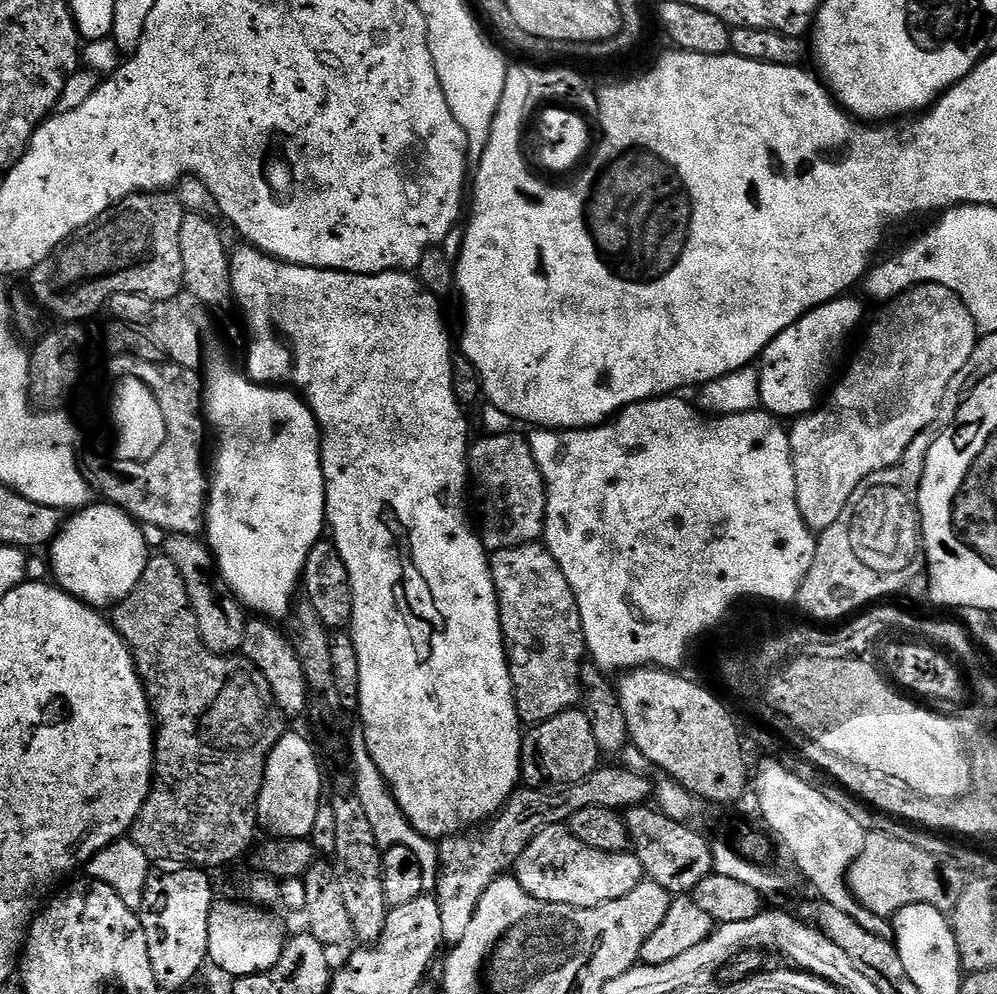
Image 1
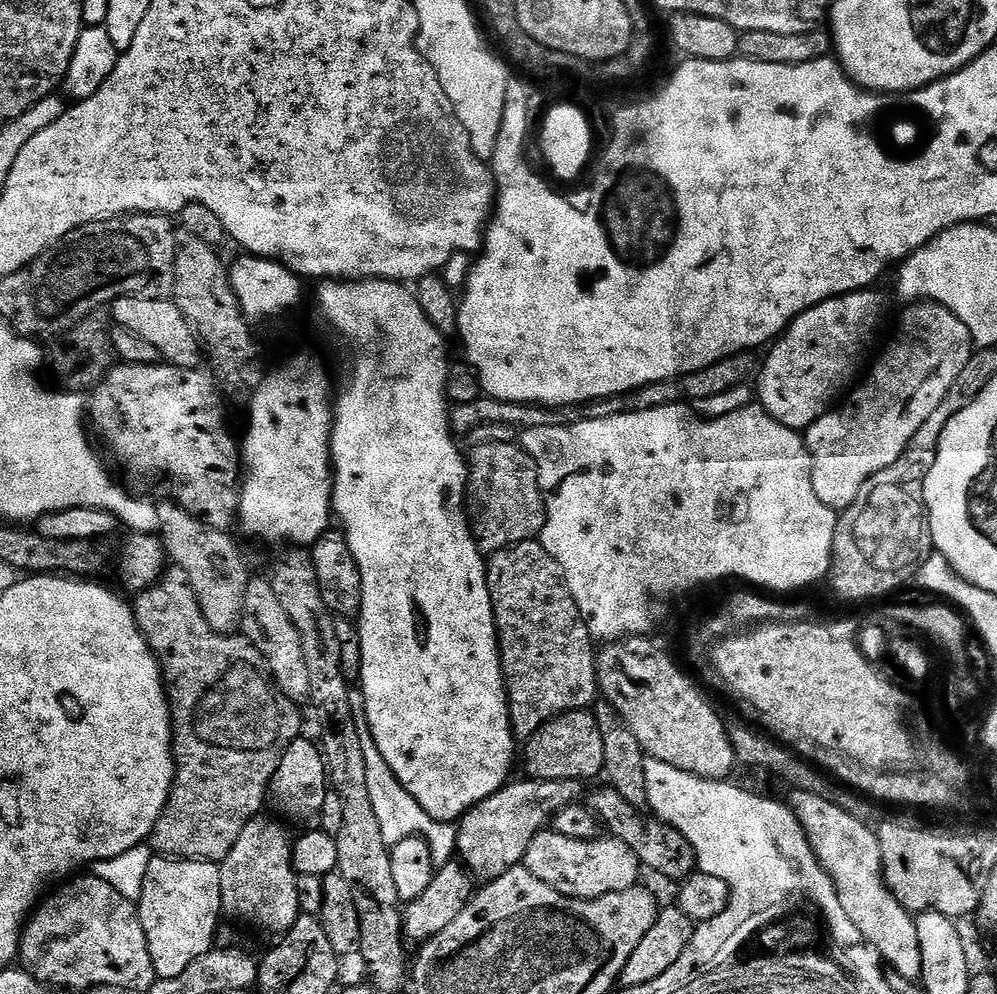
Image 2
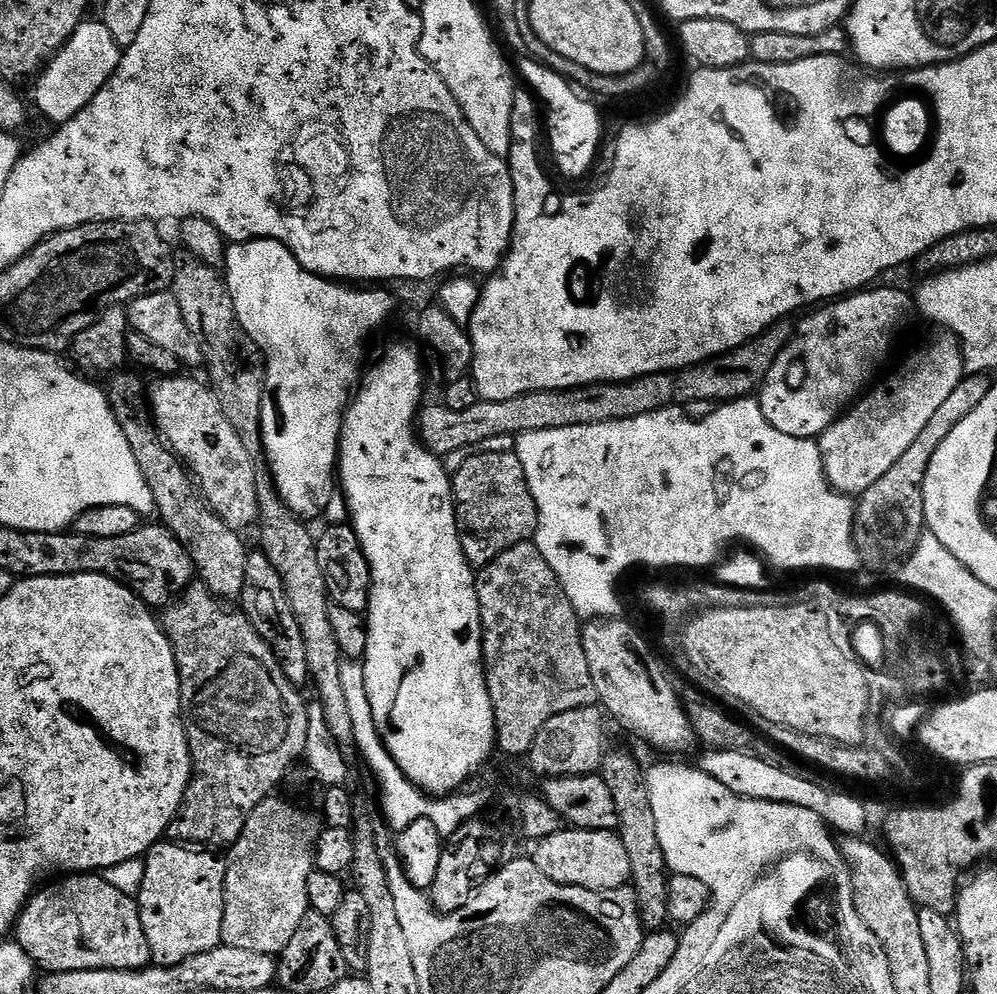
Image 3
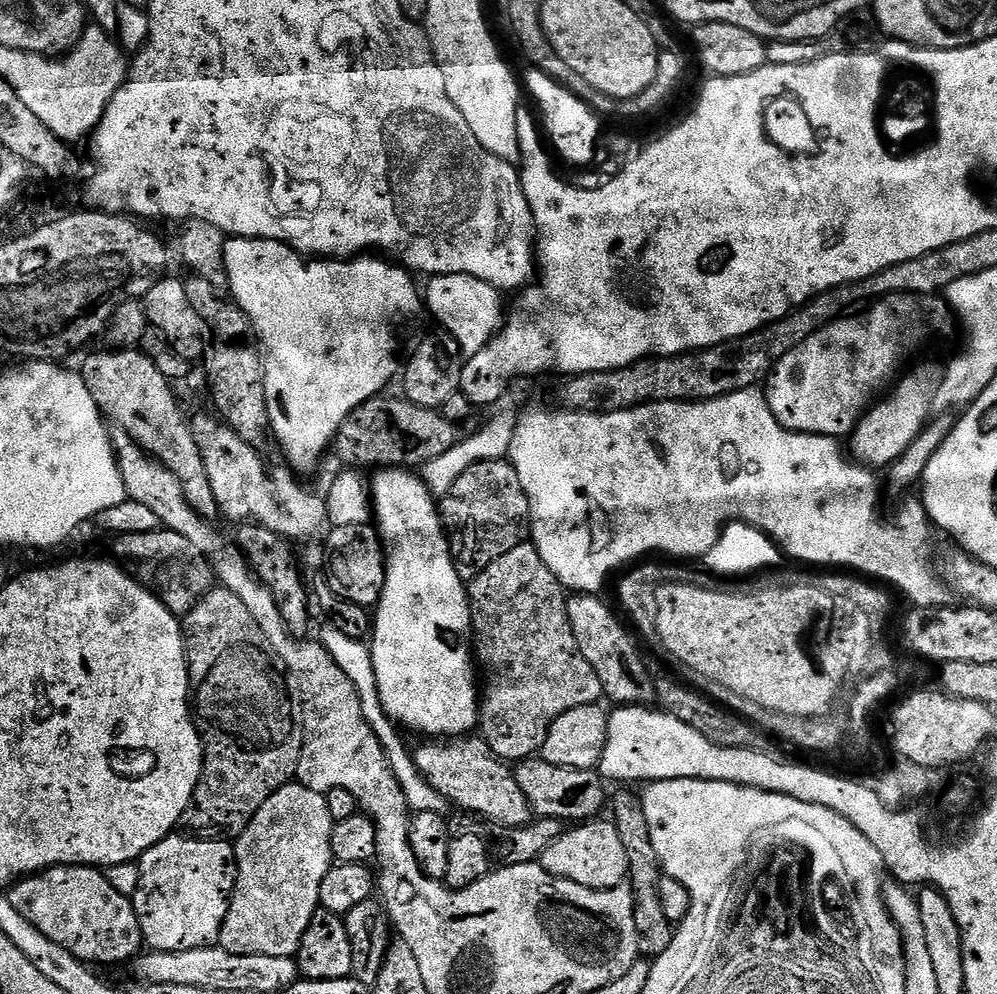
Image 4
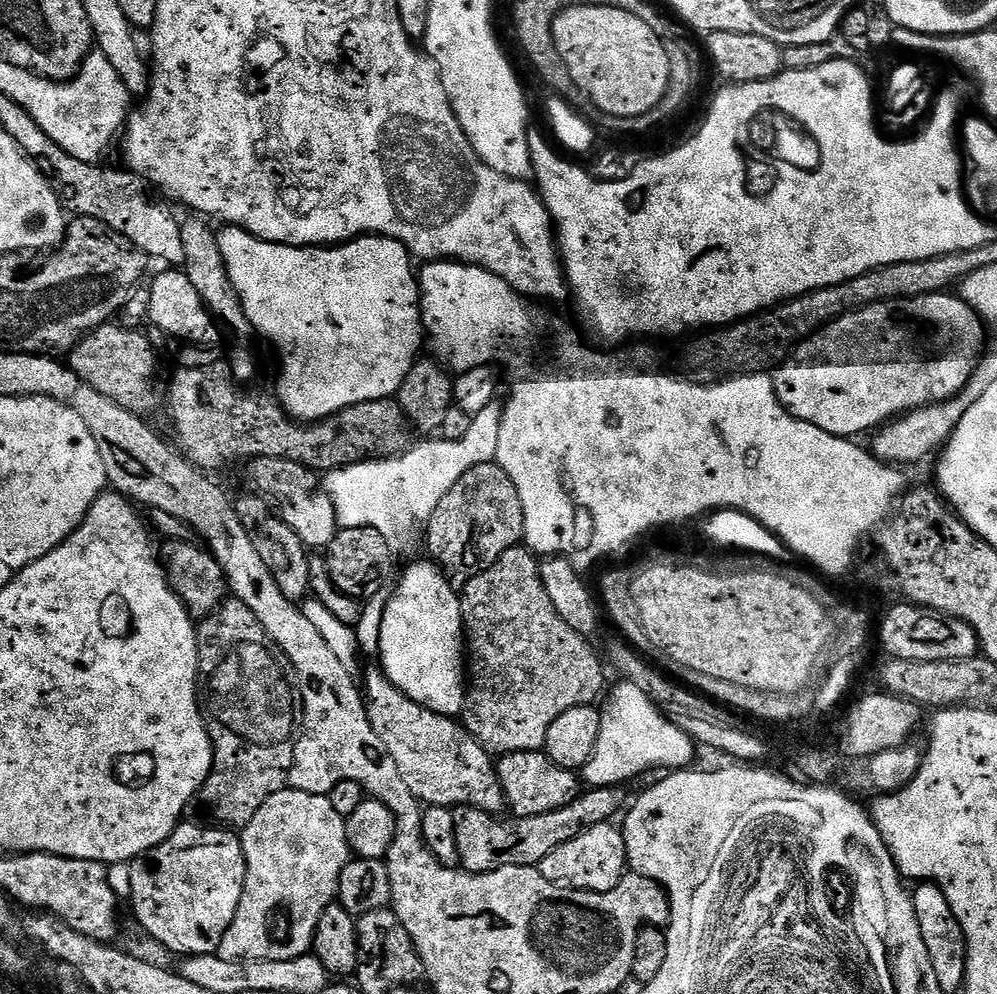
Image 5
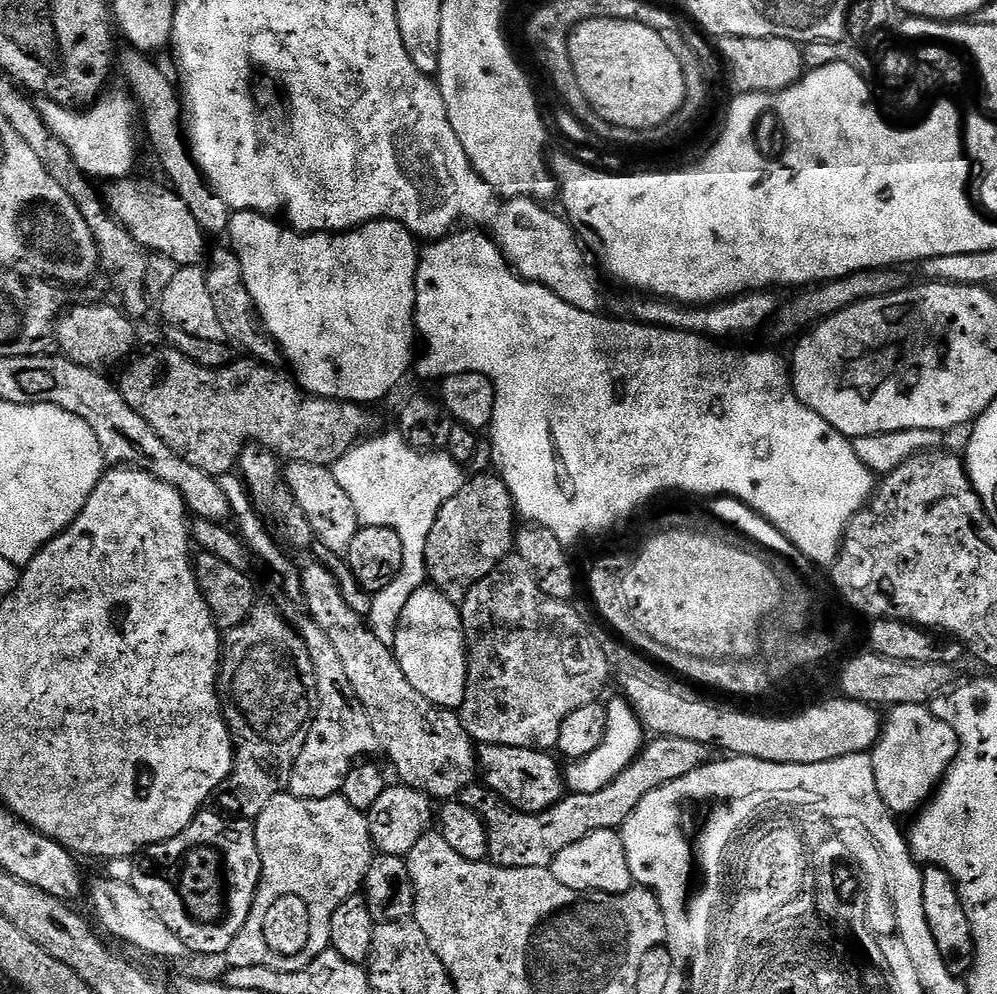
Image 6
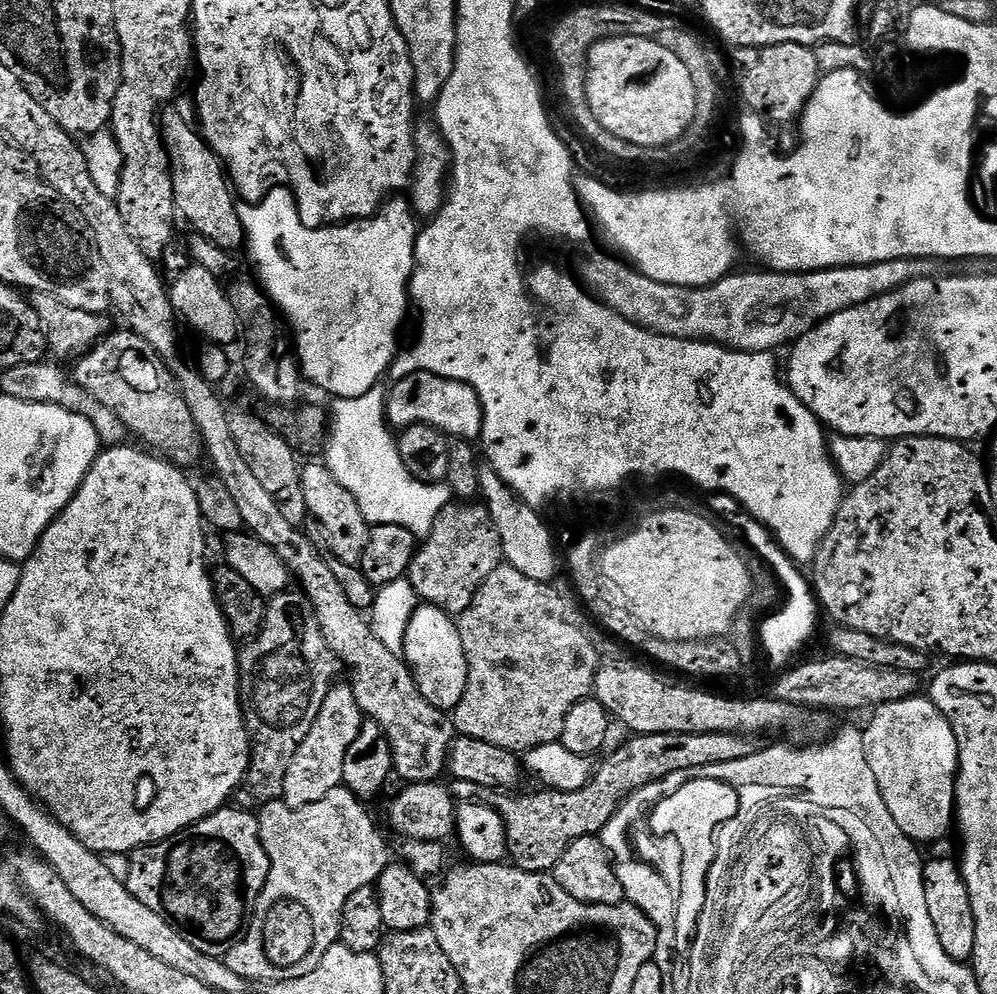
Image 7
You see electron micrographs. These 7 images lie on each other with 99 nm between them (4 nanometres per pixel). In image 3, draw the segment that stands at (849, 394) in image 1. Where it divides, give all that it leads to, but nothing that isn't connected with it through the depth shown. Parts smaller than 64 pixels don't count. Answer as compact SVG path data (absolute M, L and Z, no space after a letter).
M947 330L939 334L941 336L926 341L917 352L910 353L897 366L896 372L890 373L867 394L861 395L819 436L824 473L836 492L858 498L866 490L870 490L870 486L874 486L874 482L878 482L878 478L882 478L882 474L886 474L886 470L890 470L890 466L894 466L894 462L898 462L898 458L902 458L906 450L910 450L918 434L922 434L926 422L930 422L932 415L942 407L942 402L946 402L946 397L954 390L954 386L958 386L958 382L964 379L966 373L959 340Z

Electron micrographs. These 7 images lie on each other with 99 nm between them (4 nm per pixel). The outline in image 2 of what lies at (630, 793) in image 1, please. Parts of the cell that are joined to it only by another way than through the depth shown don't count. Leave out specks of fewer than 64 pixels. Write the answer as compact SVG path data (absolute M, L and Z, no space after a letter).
M513 779L505 784L490 794L490 798L475 804L458 821L456 852L464 867L477 877L480 875L481 881L496 880L506 874L508 868L521 867L526 850L536 835L549 827L558 810L577 803L586 792L585 785L578 780L523 779Z

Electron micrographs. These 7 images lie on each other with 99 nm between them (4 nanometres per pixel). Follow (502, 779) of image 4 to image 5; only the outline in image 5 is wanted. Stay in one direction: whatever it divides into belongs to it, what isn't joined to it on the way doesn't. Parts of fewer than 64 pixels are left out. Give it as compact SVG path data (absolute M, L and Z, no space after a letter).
M373 666L373 668L365 674L364 680L362 679L362 692L366 697L366 703L368 706L368 721L370 721L374 726L374 730L378 734L378 738L382 738L382 742L386 746L386 750L390 750L390 758L394 758L394 763L398 765L398 771L401 772L402 778L406 782L406 786L410 786L410 794L414 794L417 800L433 808L450 808L455 810L461 806L467 806L469 808L477 808L483 812L490 812L493 814L500 814L505 811L506 799L502 788L502 782L498 778L498 774L496 773L496 769L494 767L493 757L490 755L488 749L480 745L480 743L478 743L478 741L471 736L468 729L464 727L463 723L457 722L451 716L443 716L434 710L424 708L418 702L414 702L406 694L399 692L394 686L394 682L390 682L387 676L384 675L383 671L376 666Z

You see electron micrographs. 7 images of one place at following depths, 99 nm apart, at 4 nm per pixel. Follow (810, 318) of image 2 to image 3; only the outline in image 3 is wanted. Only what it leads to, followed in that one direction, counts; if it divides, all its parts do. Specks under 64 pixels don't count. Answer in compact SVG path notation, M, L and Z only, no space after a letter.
M880 286L857 290L827 306L817 307L813 316L798 324L792 341L778 354L758 389L760 409L774 430L782 430L790 438L816 440L873 383L872 375L883 366L896 331L914 312L914 300L909 293L907 296L900 288L876 287Z

